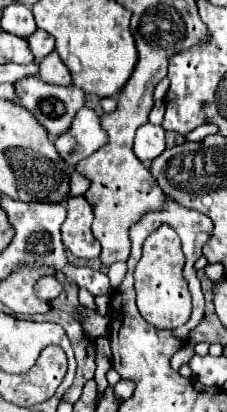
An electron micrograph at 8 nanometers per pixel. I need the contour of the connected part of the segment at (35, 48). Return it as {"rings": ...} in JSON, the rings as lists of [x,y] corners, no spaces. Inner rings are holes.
{"rings":[[[37,29],[27,41],[29,41],[31,53],[35,55],[37,61],[41,61],[43,57],[47,57],[47,55],[55,49],[55,41],[53,41],[53,37],[51,37],[49,33],[41,31],[41,29]]]}

